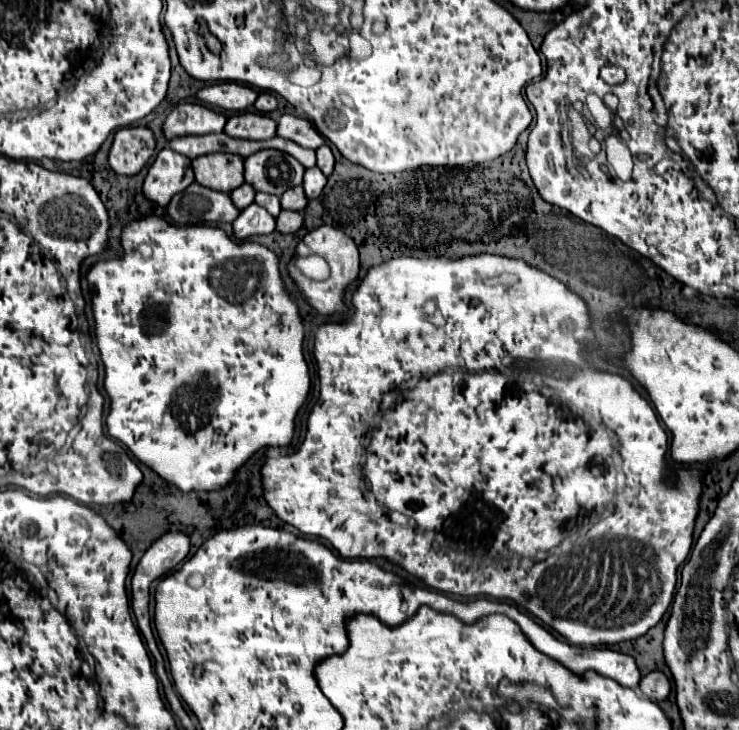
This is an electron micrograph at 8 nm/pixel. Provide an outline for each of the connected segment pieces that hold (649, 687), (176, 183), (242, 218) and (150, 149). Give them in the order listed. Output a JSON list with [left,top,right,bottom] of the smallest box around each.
[[640,671,670,701],[142,147,194,207],[232,203,276,241],[108,127,154,175]]

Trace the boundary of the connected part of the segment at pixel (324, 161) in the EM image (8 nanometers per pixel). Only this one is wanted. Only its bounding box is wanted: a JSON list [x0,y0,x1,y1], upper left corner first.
[316,145,334,177]

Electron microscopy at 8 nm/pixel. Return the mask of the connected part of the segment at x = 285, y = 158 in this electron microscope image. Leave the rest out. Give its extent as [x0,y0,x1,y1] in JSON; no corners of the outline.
[244,149,304,197]

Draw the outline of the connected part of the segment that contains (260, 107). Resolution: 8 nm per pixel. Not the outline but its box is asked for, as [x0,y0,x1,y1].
[254,93,278,113]

